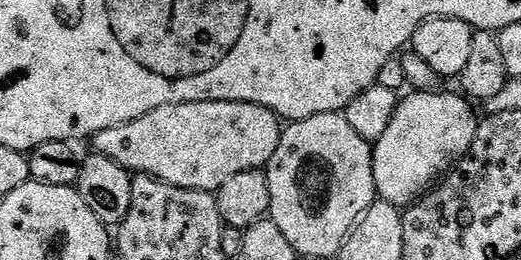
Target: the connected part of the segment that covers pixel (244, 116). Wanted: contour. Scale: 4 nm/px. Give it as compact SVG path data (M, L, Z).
M198 102L197 104L171 104L158 110L150 110L150 114L142 114L134 122L126 122L117 128L102 130L91 137L99 155L118 162L133 174L153 176L167 184L190 190L202 190L215 193L222 182L234 178L234 174L242 174L246 170L263 169L274 158L274 150L280 145L282 121L268 108L257 104L242 102Z

